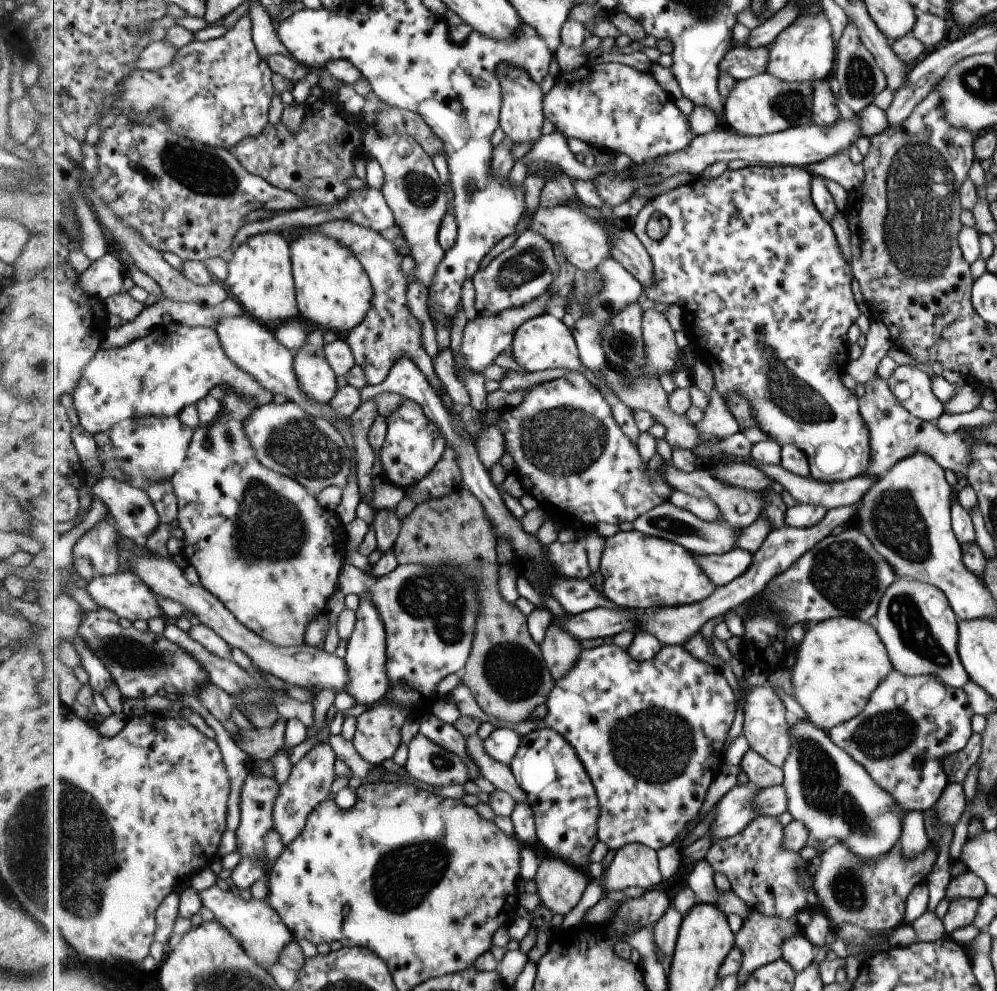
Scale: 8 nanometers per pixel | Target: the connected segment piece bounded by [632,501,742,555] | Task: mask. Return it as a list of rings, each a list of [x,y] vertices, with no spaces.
[[[669,501],[653,508],[653,510],[649,510],[643,516],[639,516],[632,524],[634,529],[643,532],[643,534],[676,542],[683,548],[699,555],[724,555],[731,552],[737,546],[737,540],[741,536],[742,529],[731,526],[725,519],[717,520],[717,522],[705,522],[692,512],[677,508]]]

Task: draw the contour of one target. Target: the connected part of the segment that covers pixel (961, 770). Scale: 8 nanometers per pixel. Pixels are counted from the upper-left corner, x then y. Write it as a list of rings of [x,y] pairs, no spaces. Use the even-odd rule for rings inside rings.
[[[972,732],[961,750],[953,752],[953,754],[949,754],[943,759],[941,768],[945,772],[949,784],[963,784],[963,781],[967,778],[969,768],[979,758],[980,746],[981,735]]]

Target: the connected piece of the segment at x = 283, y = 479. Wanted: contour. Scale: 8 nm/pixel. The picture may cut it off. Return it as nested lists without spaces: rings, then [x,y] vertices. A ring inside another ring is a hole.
[[[223,412],[214,423],[210,425],[201,425],[195,429],[194,441],[191,442],[190,452],[187,453],[186,461],[178,470],[178,473],[172,478],[175,494],[178,498],[178,522],[179,527],[184,532],[184,547],[183,554],[188,558],[190,564],[196,569],[199,574],[200,583],[212,592],[227,605],[227,608],[237,616],[239,622],[243,622],[247,628],[253,630],[262,636],[265,640],[281,646],[281,648],[300,648],[305,646],[305,634],[307,634],[307,626],[325,615],[325,604],[330,596],[333,596],[337,590],[340,590],[340,581],[342,570],[346,566],[347,554],[349,552],[347,541],[346,524],[339,518],[339,514],[335,510],[323,508],[318,498],[312,495],[310,491],[297,482],[294,478],[289,478],[285,474],[281,474],[272,468],[263,466],[259,462],[241,421],[235,420],[227,412]]]

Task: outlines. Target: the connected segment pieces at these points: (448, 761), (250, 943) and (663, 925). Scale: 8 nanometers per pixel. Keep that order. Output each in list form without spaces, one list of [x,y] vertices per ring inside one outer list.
[[[421,731],[408,746],[406,771],[415,779],[432,786],[467,784],[471,774],[463,758],[439,746]]]
[[[212,886],[201,893],[202,903],[214,914],[227,930],[239,940],[239,944],[245,948],[245,952],[251,955],[251,958],[261,964],[265,970],[273,966],[275,962],[281,962],[281,956],[289,942],[293,942],[294,934],[290,927],[283,922],[282,915],[278,913],[265,900],[259,900],[252,897],[250,900],[243,900],[241,896],[235,896],[233,892],[223,890],[219,886]]]
[[[671,907],[669,912],[655,925],[655,944],[659,950],[661,950],[665,961],[668,961],[663,964],[665,972],[667,972],[672,965],[670,961],[673,961],[673,957],[675,956],[676,944],[683,919],[684,914],[677,912],[675,908]]]

